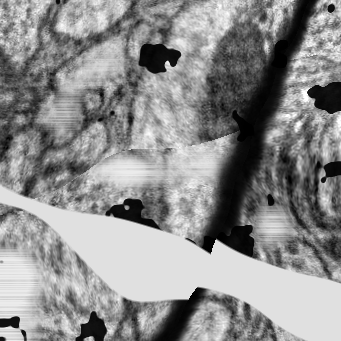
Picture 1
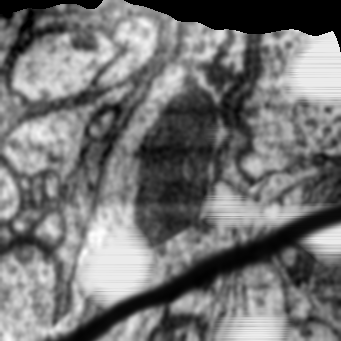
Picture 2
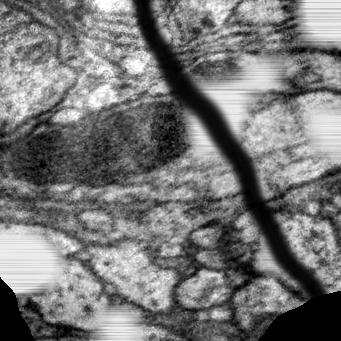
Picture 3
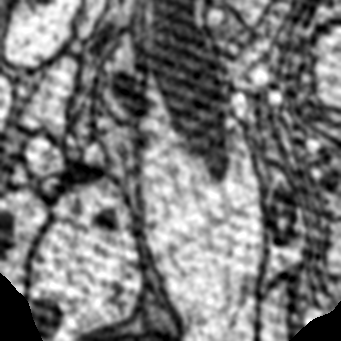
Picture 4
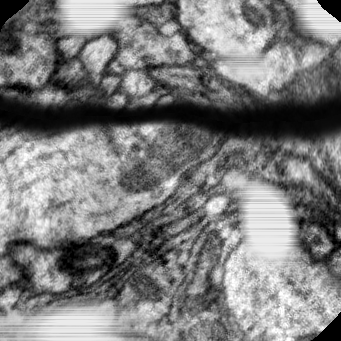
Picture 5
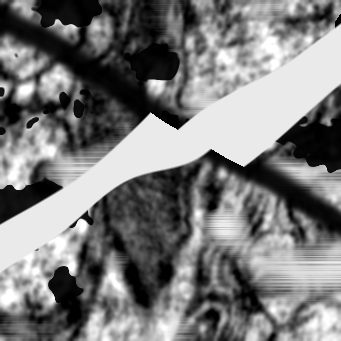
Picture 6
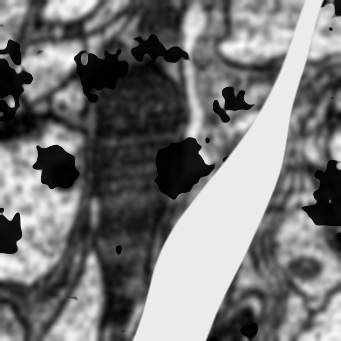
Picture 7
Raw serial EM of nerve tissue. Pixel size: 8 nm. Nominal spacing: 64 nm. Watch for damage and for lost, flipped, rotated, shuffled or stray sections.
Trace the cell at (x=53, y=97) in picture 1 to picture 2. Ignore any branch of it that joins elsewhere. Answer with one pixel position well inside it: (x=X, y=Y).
(x=2, y=195)

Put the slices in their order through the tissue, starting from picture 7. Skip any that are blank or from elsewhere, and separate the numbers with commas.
7, 6, 5, 4, 3, 2, 1

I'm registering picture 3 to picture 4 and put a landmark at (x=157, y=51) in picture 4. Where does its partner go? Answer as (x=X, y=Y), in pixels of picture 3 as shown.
(x=101, y=176)

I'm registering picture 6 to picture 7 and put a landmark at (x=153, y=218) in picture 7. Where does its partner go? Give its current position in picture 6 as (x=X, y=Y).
(x=179, y=265)

